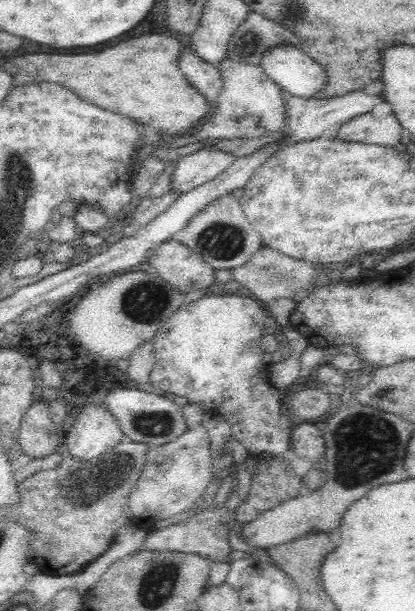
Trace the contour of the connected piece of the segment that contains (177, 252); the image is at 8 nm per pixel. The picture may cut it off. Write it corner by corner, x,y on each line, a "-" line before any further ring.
168,239
150,251
145,262
172,288
188,295
212,294
217,288
214,268
179,241

